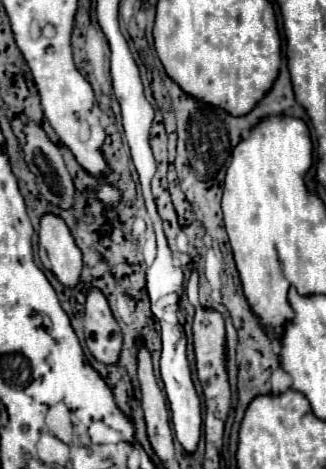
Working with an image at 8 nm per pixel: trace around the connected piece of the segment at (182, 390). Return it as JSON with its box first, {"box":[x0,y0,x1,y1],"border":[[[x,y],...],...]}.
{"box":[159,321,201,451],"border":[[[161,321],[161,341],[163,341],[163,351],[161,351],[159,367],[161,367],[161,379],[165,385],[169,409],[171,409],[175,437],[187,451],[195,451],[201,437],[201,401],[197,397],[193,379],[191,379],[191,369],[187,361],[187,337],[183,333],[183,327],[179,323]]]}

